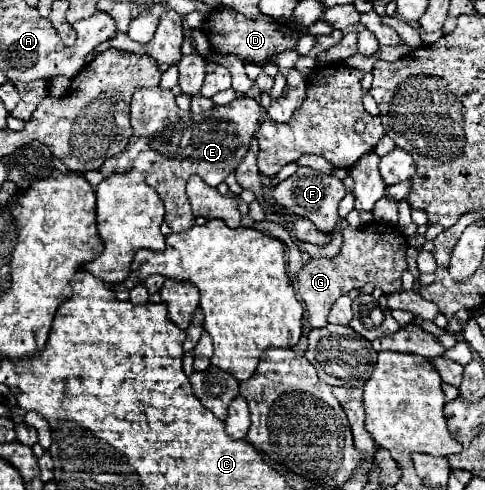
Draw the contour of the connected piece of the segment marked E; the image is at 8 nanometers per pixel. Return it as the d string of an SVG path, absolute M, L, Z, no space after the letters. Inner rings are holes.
M138 88L130 104L132 136L128 146L106 160L100 174L106 178L124 168L136 168L144 180L158 192L164 202L164 220L172 232L184 232L192 228L194 214L186 196L186 180L192 174L204 178L206 184L218 186L230 172L236 170L240 160L246 156L250 142L262 122L262 106L254 98L236 98L226 106L216 106L202 114L182 112L176 104L172 90Z

